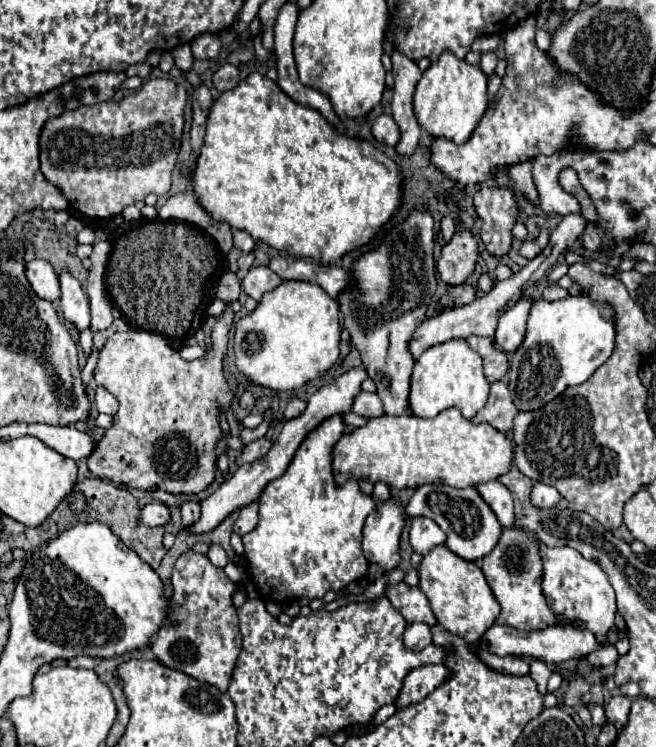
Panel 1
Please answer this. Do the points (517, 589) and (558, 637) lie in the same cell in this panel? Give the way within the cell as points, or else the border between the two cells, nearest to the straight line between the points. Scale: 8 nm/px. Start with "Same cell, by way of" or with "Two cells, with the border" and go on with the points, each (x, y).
Two cells, with the border (496, 623), (503, 626), (511, 626), (511, 628), (516, 628), (517, 630), (522, 631), (542, 630), (543, 628), (548, 628), (549, 626), (556, 625)

